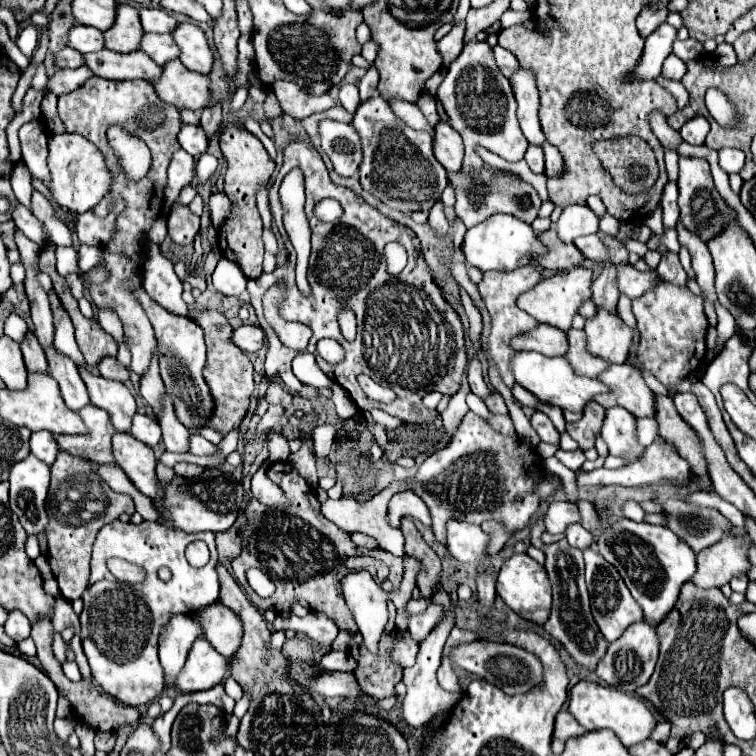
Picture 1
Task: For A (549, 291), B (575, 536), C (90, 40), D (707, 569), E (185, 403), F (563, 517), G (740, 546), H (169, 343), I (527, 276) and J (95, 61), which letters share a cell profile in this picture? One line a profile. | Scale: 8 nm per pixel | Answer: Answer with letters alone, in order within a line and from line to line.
A
B
C
D G
E H
F
I
J

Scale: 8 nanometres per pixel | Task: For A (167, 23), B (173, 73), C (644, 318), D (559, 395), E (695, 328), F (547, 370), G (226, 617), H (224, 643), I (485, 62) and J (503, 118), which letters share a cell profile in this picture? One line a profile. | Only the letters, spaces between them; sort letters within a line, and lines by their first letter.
A
B
C E
D F
G H
I J

